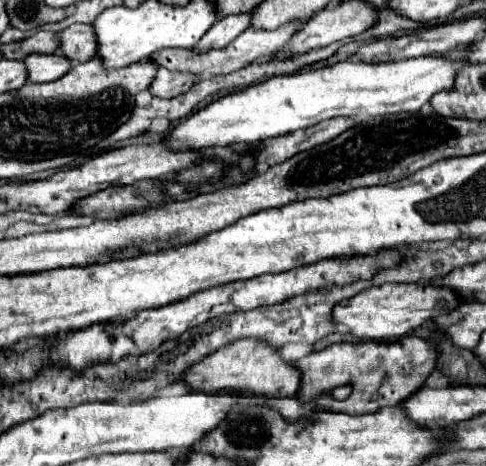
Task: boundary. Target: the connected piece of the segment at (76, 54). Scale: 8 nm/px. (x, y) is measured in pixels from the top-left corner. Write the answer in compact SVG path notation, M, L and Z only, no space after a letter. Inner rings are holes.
M71 25L59 33L59 51L69 61L85 63L95 57L95 39L91 39L91 25Z

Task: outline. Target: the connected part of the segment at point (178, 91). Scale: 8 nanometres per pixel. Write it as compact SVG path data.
M159 69L153 83L149 85L149 93L153 97L161 97L161 99L173 99L177 95L183 95L185 91L191 89L193 83L197 83L199 77L197 75L179 75L179 73L171 73L167 69Z

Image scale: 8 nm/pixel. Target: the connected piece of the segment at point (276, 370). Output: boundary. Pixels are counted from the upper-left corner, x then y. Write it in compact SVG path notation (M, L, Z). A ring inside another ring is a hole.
M239 339L211 353L203 361L195 363L187 371L185 381L193 391L205 391L205 393L215 393L219 389L235 389L259 397L291 397L299 391L301 373L293 363L283 361L279 349L273 349L267 341Z

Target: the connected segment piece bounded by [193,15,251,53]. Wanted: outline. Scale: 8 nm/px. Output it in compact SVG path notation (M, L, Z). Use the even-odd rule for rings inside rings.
M229 15L227 19L215 21L213 27L193 47L193 51L205 53L205 51L211 51L211 49L227 47L239 33L243 33L247 29L249 21L251 21L251 15Z

